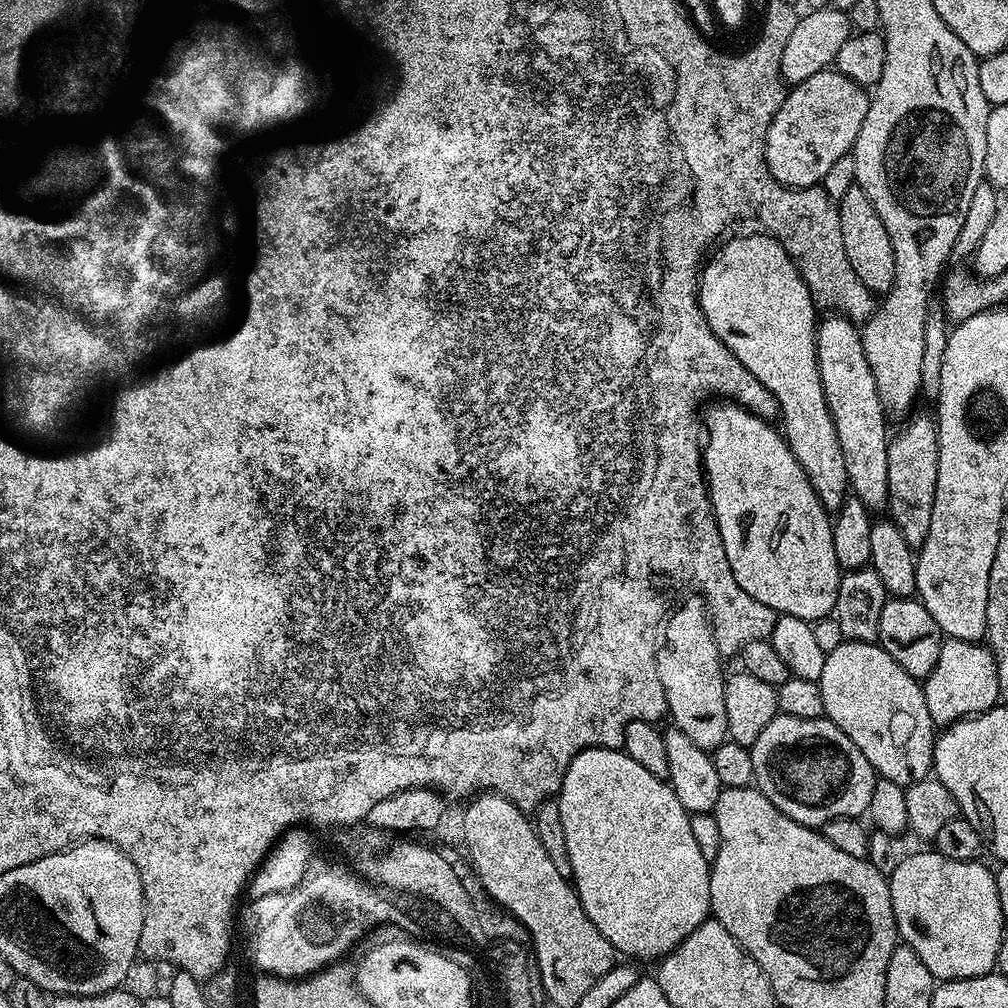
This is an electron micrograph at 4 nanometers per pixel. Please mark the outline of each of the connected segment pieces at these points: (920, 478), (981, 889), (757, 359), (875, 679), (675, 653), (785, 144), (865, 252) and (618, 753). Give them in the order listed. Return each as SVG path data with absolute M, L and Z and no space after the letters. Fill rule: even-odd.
M931 415L916 416L905 419L900 433L893 435L888 441L888 506L887 515L893 524L898 526L902 538L913 550L919 550L926 542L926 534L930 534L930 518L934 514L934 494L938 482L938 425Z
M929 850L929 852L913 851L899 864L898 870L894 870L894 874L887 877L887 881L899 939L909 948L912 948L914 954L926 964L926 968L930 970L930 974L934 976L937 981L968 980L971 976L987 976L997 967L1000 958L1000 943L1006 934L1006 928L1004 928L1006 918L1002 914L1002 906L998 902L996 873L991 867L988 869L987 866L984 865L984 862L974 860L970 862L954 862L935 850Z
M759 235L736 236L729 244L721 243L711 253L712 261L710 256L700 274L698 289L700 309L712 333L735 354L738 362L746 366L746 370L750 370L750 374L754 374L754 378L758 378L758 382L762 382L762 386L766 386L766 390L770 390L770 394L776 399L779 419L784 419L782 435L788 441L788 449L802 466L822 506L829 510L839 510L848 499L850 489L846 474L846 458L842 458L838 430L826 406L820 367L816 361L818 308L813 301L812 291L800 277L800 271L792 261L791 254L773 236Z
M845 642L838 646L838 650L827 653L824 657L822 674L819 678L822 690L822 706L824 716L866 754L866 762L870 762L881 780L898 782L902 785L913 784L919 780L929 779L932 767L932 747L936 745L937 733L930 718L930 710L926 710L926 698L921 681L911 676L885 648L879 643L854 644Z
M699 595L671 609L662 628L662 643L656 654L658 678L666 694L668 716L694 746L714 750L728 739L724 682L726 672L720 669L722 657L714 642L707 604Z
M825 70L806 78L785 95L778 114L770 122L764 143L764 161L783 188L815 188L838 158L855 149L858 130L866 122L869 93L838 71Z
M857 186L842 194L838 207L842 222L842 246L846 246L846 262L850 262L850 270L858 274L862 286L866 286L873 294L886 294L892 289L894 282L894 246L890 246L890 234L886 234L886 226L882 218L878 218L878 210L874 210L874 202L866 198L866 190Z
M587 748L570 762L558 803L570 854L571 883L590 922L598 926L617 953L659 961L709 919L710 861L702 858L694 830L690 830L692 816L678 802L667 780L654 778L623 750Z

